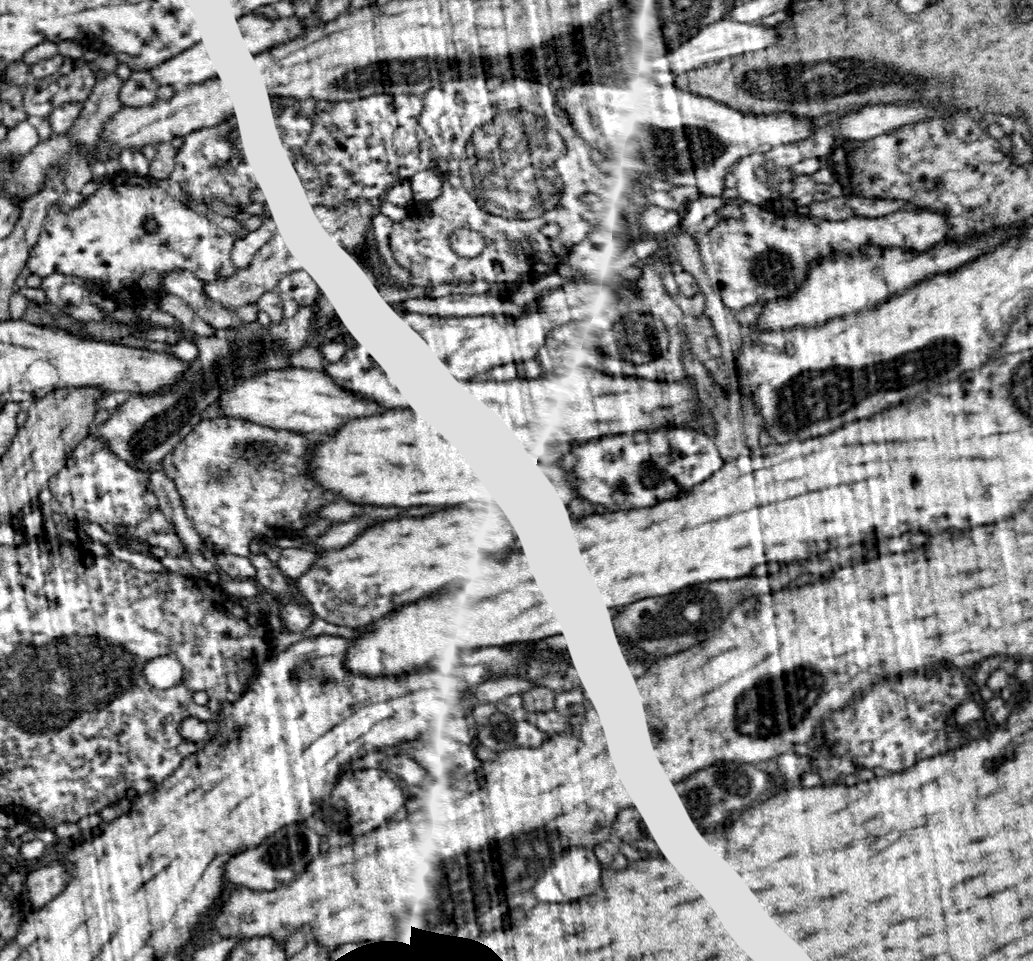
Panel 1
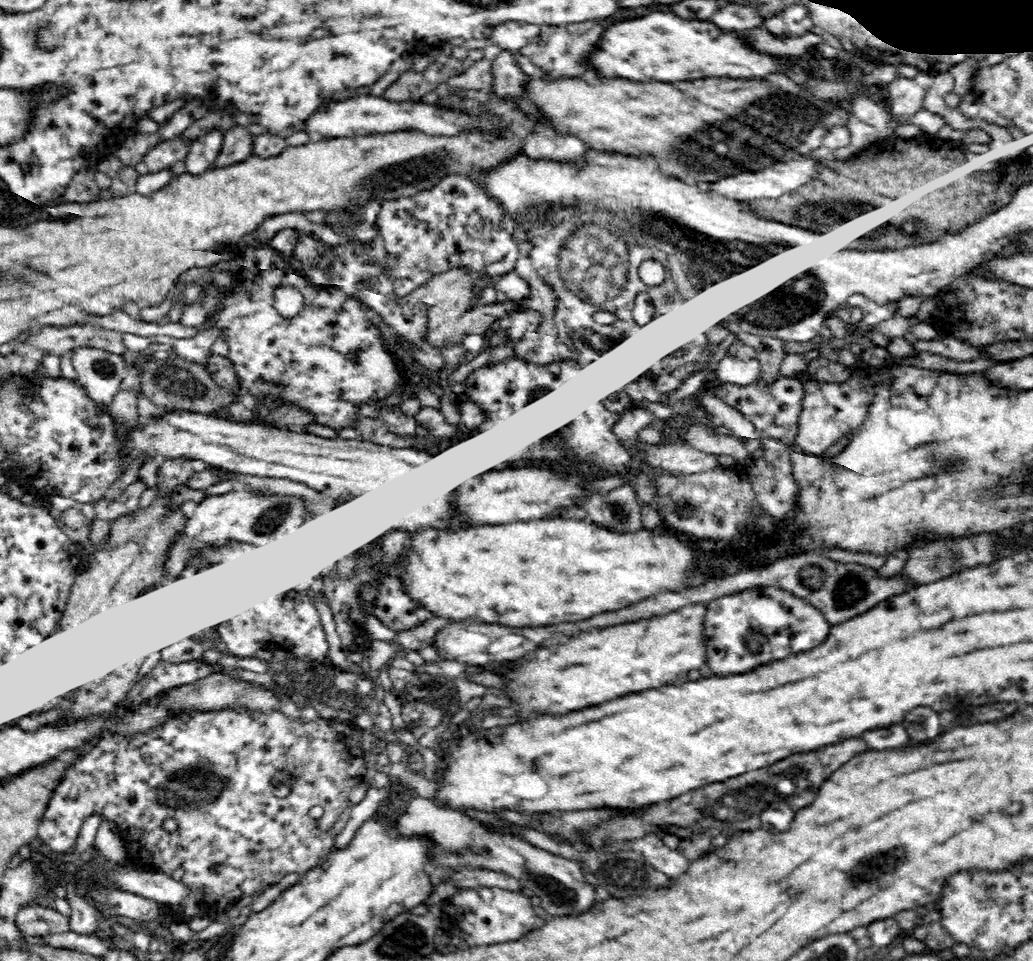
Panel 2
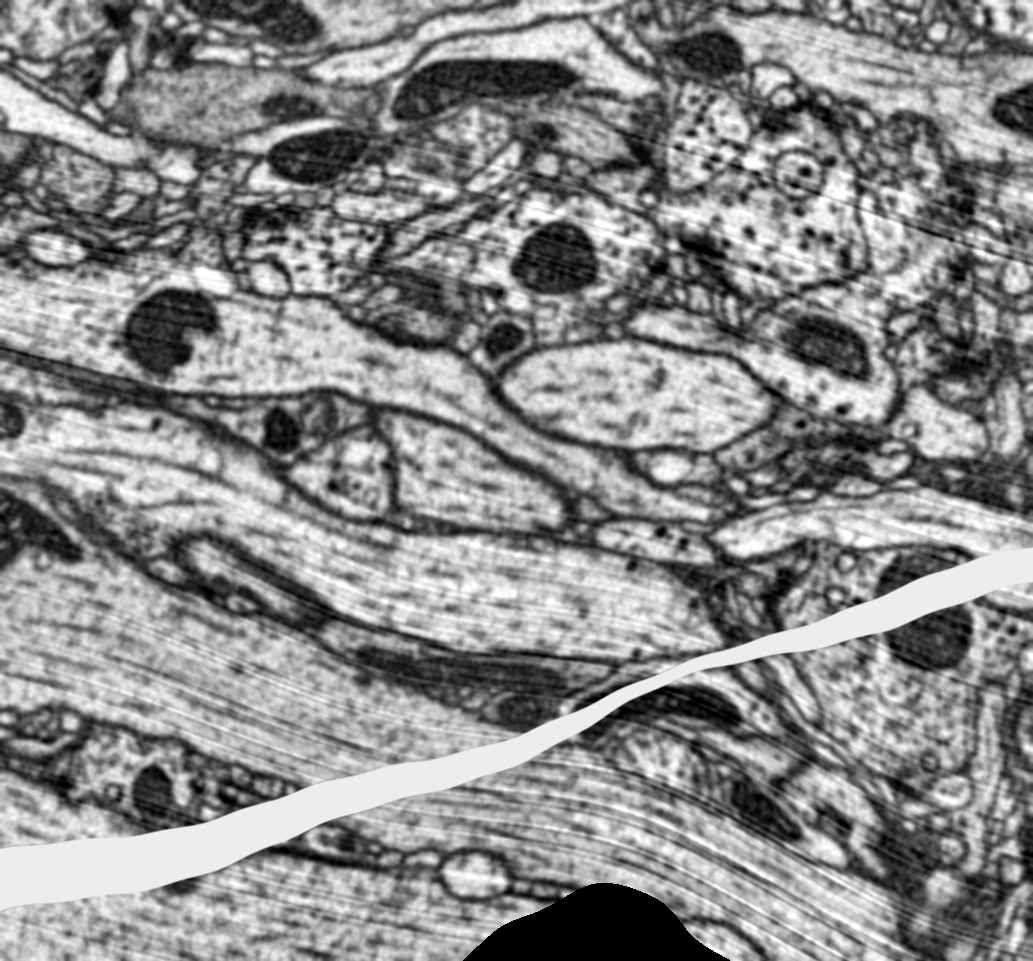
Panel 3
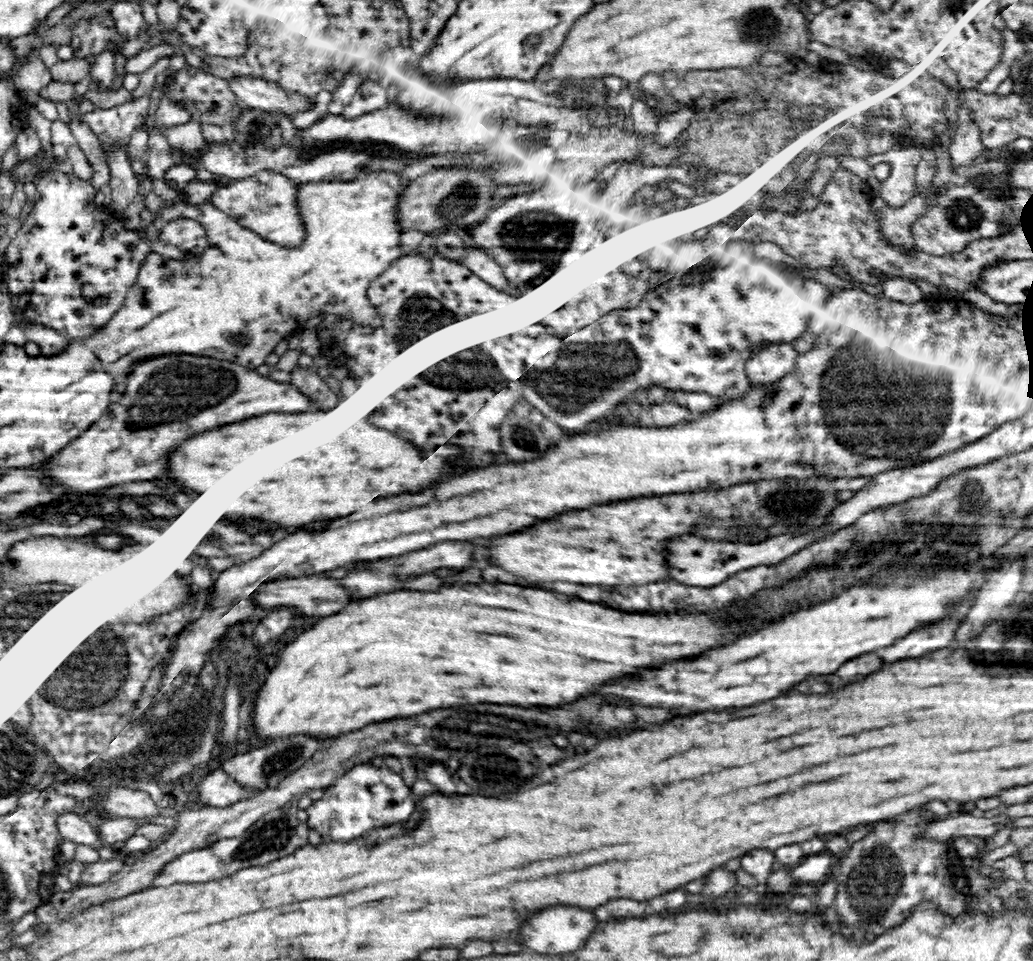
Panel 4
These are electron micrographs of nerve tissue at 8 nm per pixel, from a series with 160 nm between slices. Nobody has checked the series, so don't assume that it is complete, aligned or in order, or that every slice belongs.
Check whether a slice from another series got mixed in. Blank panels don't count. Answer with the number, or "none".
none

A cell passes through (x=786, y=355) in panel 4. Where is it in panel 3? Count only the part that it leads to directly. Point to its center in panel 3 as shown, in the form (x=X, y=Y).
(x=266, y=280)

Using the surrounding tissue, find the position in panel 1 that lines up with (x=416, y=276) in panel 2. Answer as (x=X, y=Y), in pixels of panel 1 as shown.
(x=340, y=185)

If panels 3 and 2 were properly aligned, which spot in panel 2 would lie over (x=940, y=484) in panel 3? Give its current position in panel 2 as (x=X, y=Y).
(x=199, y=657)

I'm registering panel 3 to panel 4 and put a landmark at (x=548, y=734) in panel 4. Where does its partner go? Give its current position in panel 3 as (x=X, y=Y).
(x=472, y=682)

